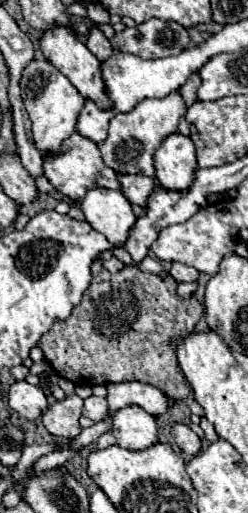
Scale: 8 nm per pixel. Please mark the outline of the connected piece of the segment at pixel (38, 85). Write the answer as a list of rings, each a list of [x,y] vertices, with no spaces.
[[[34,58],[22,72],[22,100],[28,110],[30,122],[32,122],[32,134],[38,150],[44,154],[50,154],[50,150],[58,150],[64,138],[68,138],[76,130],[76,122],[80,116],[80,110],[84,106],[82,94],[72,86],[72,82],[58,72],[48,60]]]

